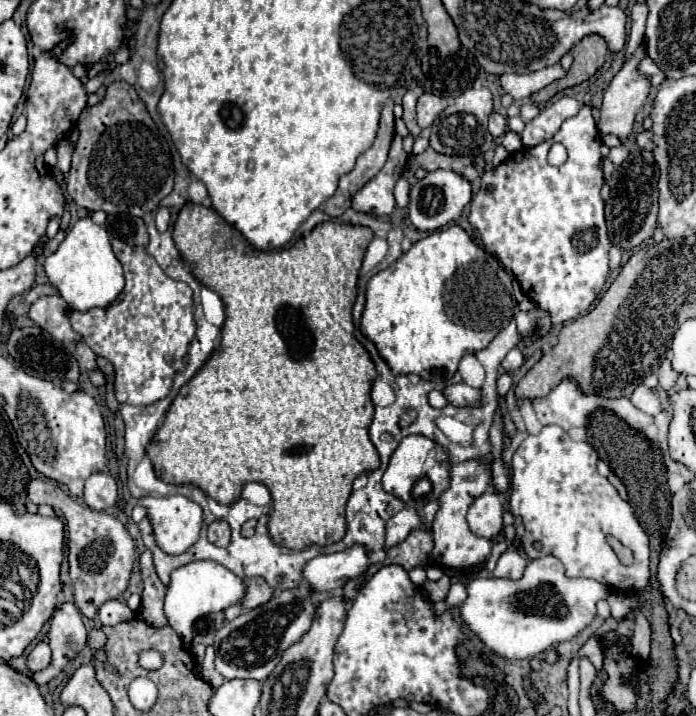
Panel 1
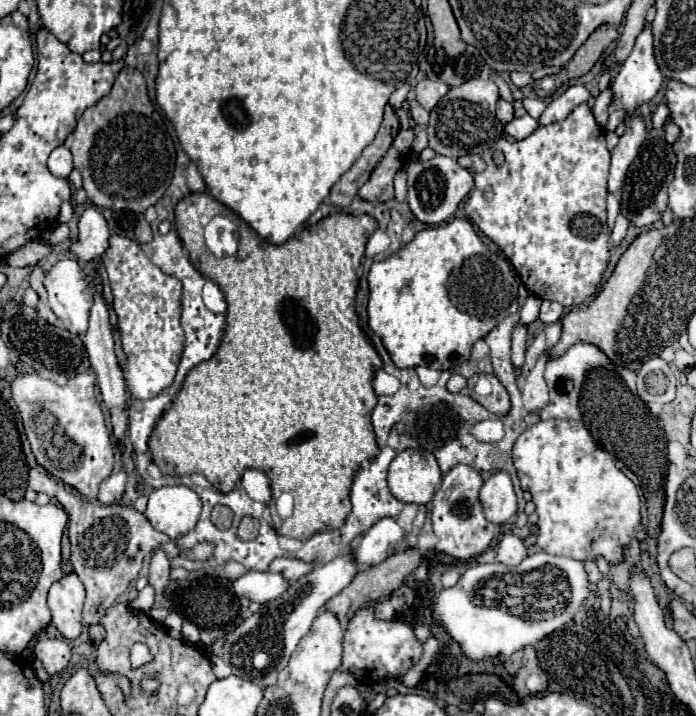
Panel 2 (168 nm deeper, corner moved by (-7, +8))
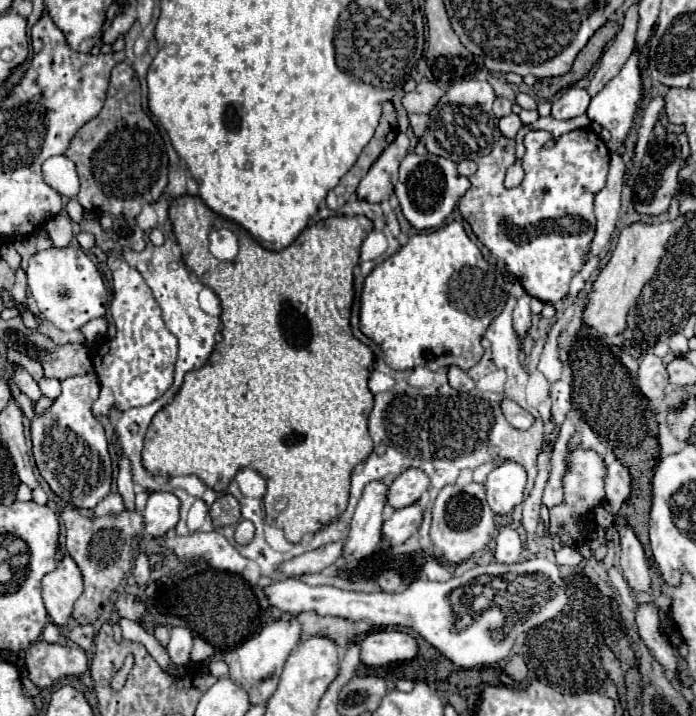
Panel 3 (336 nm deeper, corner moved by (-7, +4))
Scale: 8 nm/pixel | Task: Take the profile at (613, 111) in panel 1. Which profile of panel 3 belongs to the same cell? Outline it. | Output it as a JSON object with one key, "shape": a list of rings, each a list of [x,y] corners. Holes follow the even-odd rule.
{"shape":[[[612,152],[610,156],[610,170],[608,170],[608,182],[606,188],[602,188],[596,194],[596,236],[592,240],[590,252],[586,254],[586,260],[590,256],[600,254],[600,250],[608,244],[612,232],[614,232],[614,224],[620,212],[620,194],[622,194],[622,186],[624,186],[624,172],[626,172],[626,164],[622,160],[622,156],[618,152]]]}

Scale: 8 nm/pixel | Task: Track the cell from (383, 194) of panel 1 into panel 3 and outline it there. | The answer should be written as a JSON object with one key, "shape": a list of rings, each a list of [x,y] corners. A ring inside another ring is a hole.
{"shape":[[[398,134],[396,140],[378,156],[368,174],[362,178],[358,186],[358,198],[366,202],[382,202],[388,200],[394,192],[394,184],[398,180],[398,166],[410,150],[408,134]]]}

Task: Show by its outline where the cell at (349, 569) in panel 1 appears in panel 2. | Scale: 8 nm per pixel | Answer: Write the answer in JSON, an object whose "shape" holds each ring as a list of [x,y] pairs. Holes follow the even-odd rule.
{"shape":[[[382,518],[354,546],[356,562],[360,566],[364,564],[376,566],[394,552],[398,552],[402,540],[404,540],[404,528],[398,526],[396,518]]]}

